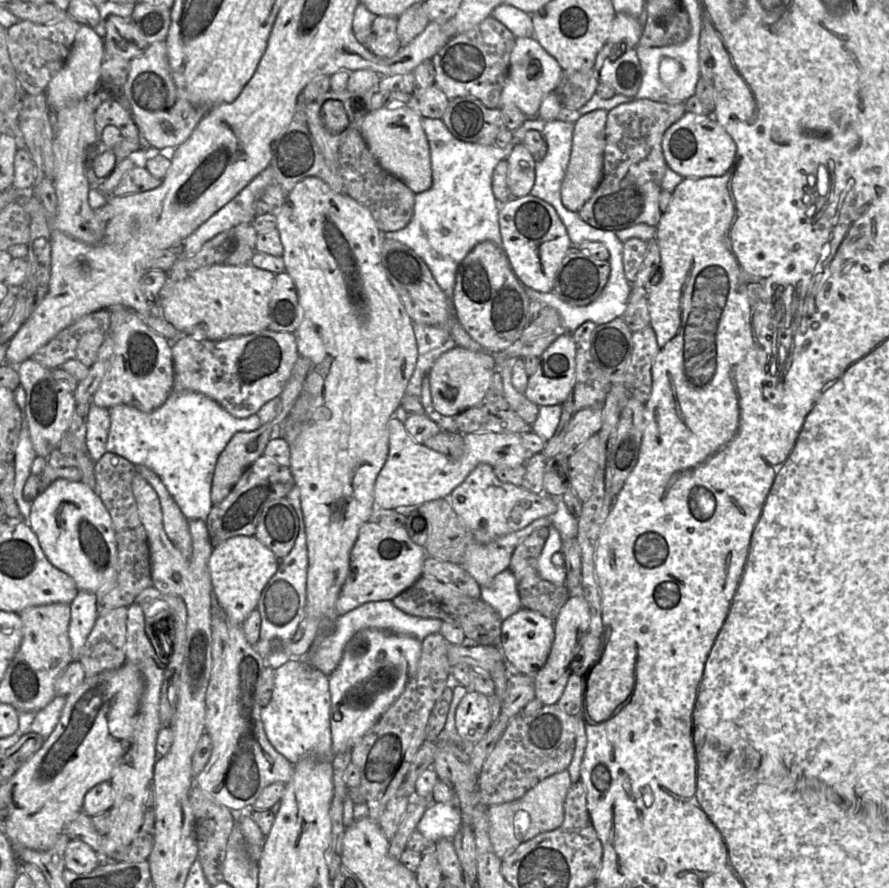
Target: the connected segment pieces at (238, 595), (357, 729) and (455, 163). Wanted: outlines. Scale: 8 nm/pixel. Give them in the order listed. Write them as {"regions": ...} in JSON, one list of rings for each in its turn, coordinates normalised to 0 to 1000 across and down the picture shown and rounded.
{"regions":[[[[264,605],[242,616],[234,631],[237,669],[264,704],[288,687],[295,664],[310,645],[315,631],[288,605]]],[[[409,708],[390,724],[377,755],[369,760],[372,784],[373,850],[394,846],[448,788],[468,759],[474,723],[466,717]]],[[[475,132],[474,140],[483,162],[486,209],[483,214],[467,220],[465,243],[459,253],[447,260],[434,261],[432,266],[434,269],[456,275],[472,288],[507,339],[515,301],[534,277],[544,271],[552,271],[565,278],[561,256],[562,231],[555,220],[553,198],[558,186],[565,179],[570,179],[579,163],[559,167],[521,160],[506,150],[497,134]]]]}

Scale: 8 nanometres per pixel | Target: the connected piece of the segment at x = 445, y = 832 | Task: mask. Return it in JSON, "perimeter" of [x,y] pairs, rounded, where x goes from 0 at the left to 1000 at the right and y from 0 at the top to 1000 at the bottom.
{"perimeter":[[[487,902],[472,922],[468,936],[490,950],[496,945],[510,945],[520,926],[519,913],[514,905]]]}

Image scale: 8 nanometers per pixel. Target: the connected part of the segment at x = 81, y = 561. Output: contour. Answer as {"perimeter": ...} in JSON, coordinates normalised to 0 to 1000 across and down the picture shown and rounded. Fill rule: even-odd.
{"perimeter":[[[71,538],[60,542],[36,564],[30,588],[42,602],[53,630],[60,637],[81,650],[88,664],[108,669],[115,662],[121,662],[128,654],[133,635],[132,599],[112,560],[96,544]]]}

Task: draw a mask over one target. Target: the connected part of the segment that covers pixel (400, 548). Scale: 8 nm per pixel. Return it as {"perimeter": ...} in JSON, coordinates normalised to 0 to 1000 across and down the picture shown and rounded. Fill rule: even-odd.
{"perimeter":[[[425,589],[408,590],[394,623],[394,645],[378,676],[378,689],[386,694],[413,679],[441,677],[476,648],[479,627],[478,617],[461,607],[454,592],[432,595]]]}

